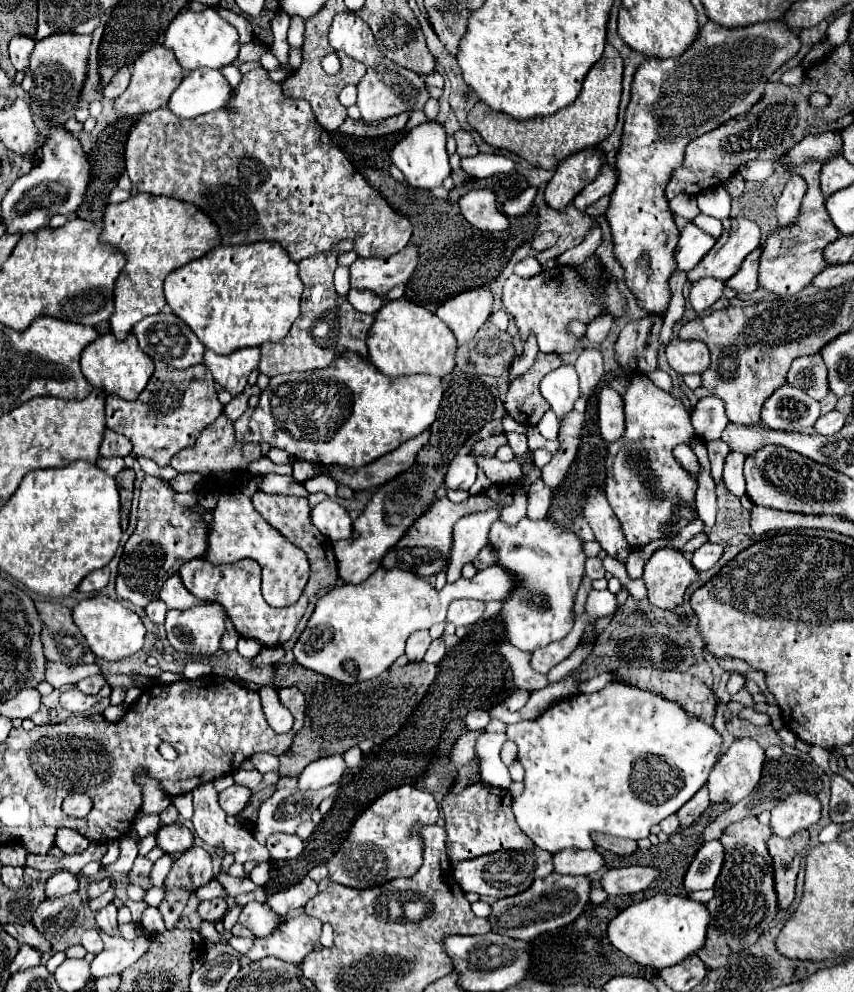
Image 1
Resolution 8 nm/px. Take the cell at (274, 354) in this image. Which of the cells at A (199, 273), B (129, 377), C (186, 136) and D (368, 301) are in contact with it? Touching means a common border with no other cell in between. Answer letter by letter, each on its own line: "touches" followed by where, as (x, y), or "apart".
A: touches (299, 313)
B: apart
C: touches (328, 248)
D: touches (356, 309)

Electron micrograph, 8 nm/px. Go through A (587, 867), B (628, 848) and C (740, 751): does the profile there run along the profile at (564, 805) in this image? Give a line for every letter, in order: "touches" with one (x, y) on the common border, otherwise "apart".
A: touches (574, 848)
B: touches (609, 834)
C: touches (712, 768)

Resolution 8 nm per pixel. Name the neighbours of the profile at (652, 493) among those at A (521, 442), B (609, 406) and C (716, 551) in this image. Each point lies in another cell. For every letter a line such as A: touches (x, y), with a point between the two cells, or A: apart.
A: apart
B: touches (624, 421)
C: apart

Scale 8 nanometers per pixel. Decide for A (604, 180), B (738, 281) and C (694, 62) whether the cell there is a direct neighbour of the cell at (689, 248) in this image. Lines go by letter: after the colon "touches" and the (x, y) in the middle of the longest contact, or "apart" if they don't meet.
A: apart
B: apart
C: touches (674, 250)

